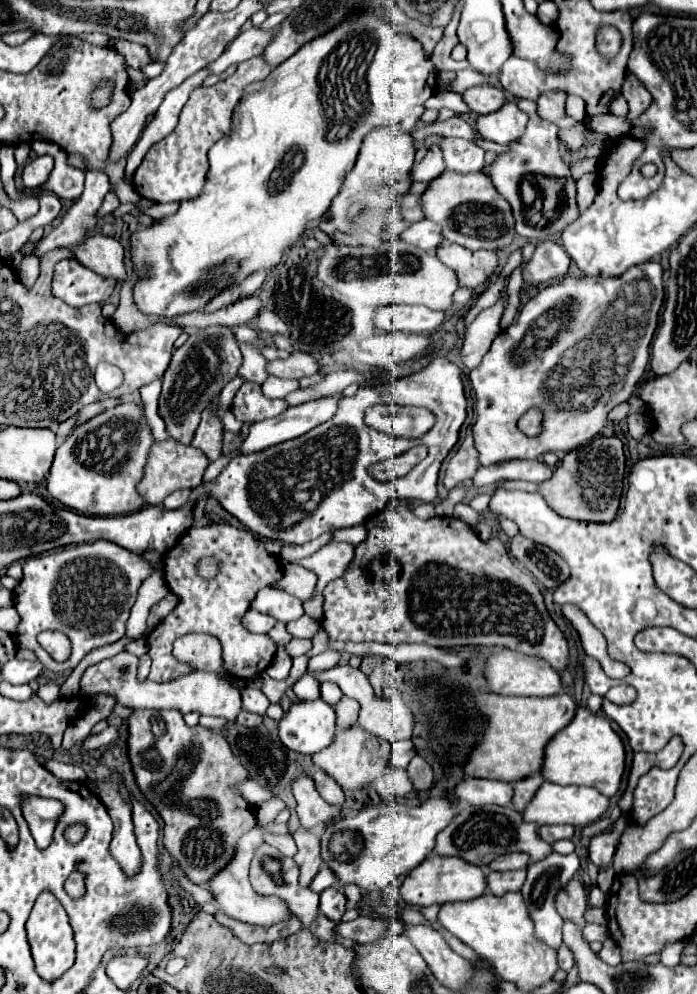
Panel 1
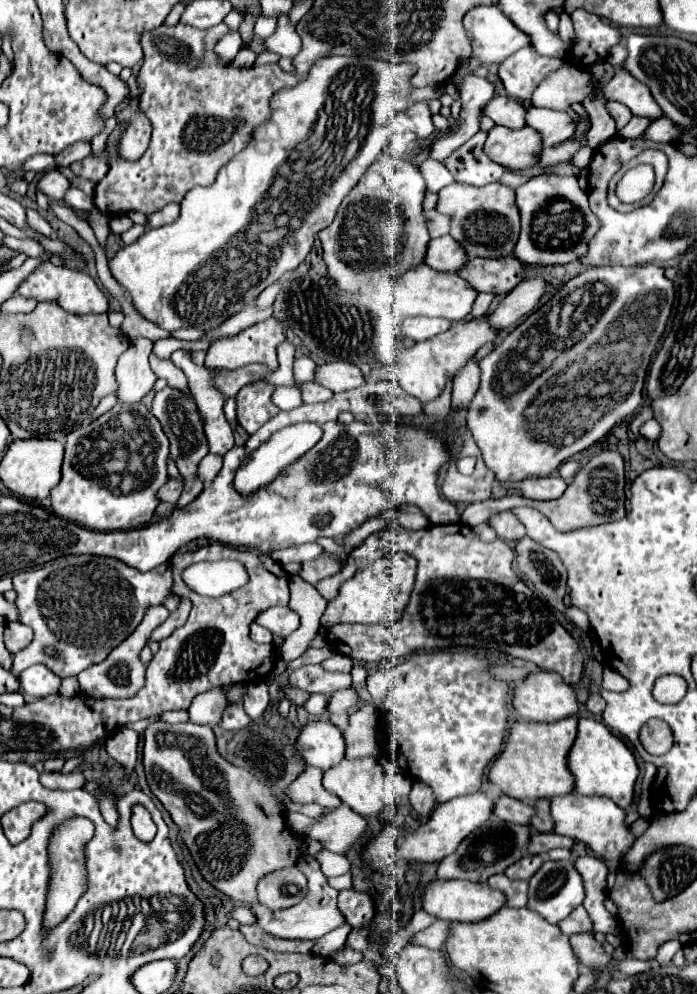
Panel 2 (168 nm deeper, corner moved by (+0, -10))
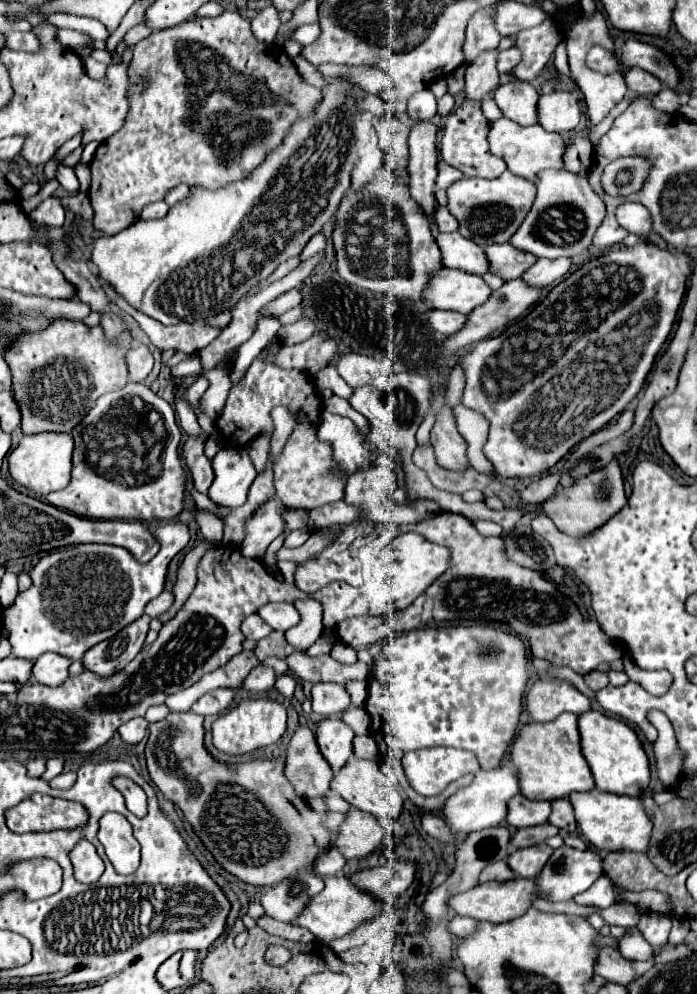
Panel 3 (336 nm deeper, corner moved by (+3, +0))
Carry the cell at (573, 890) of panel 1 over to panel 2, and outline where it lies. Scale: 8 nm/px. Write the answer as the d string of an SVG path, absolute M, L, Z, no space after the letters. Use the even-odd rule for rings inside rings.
M572 934L570 936L570 946L574 950L574 956L578 958L578 962L590 970L600 970L610 962L610 956L604 954L602 944L598 944L594 940L594 934Z

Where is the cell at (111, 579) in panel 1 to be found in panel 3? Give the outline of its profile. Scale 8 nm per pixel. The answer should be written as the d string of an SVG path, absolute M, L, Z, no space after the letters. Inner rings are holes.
M181 520L167 522L167 524L151 526L150 529L155 540L161 544L161 550L157 552L155 558L151 558L145 564L137 562L129 550L121 546L111 546L111 544L77 544L43 556L39 564L29 572L33 580L31 588L25 592L19 592L17 600L3 612L3 624L9 630L11 654L15 658L37 660L45 652L57 652L61 656L79 660L83 658L85 650L99 644L101 640L115 636L119 630L123 630L125 626L141 618L147 602L151 602L163 592L165 572L171 558L179 550L183 550L189 542L187 522L181 522Z

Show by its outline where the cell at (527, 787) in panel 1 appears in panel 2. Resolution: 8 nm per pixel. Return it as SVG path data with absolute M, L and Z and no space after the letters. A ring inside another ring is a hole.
M536 800L534 802L534 816L530 818L530 826L536 832L550 832L552 820L550 820L550 800Z

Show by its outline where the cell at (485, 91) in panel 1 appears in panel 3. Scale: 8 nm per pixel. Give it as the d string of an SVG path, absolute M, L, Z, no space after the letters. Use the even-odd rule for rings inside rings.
M505 82L495 90L497 106L509 120L521 126L537 124L537 100L539 90L531 82Z

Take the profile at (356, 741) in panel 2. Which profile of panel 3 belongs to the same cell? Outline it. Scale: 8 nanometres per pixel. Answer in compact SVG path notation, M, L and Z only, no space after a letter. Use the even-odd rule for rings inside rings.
M355 736L355 740L353 740L353 752L355 752L357 758L379 760L377 742L373 742L371 736Z

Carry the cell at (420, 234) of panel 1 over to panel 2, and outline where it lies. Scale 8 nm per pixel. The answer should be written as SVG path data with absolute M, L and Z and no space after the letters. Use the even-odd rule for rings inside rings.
M440 236L440 238L432 238L428 242L426 248L426 264L434 270L440 272L456 272L458 268L462 268L466 260L464 248L460 248L460 244L456 244L456 240L452 240L452 236Z

